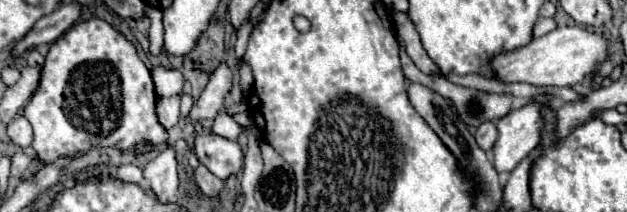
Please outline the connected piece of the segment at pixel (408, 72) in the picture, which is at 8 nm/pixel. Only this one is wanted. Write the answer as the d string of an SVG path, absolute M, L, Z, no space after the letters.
M400 48L400 60L402 60L402 70L404 70L404 76L410 80L410 82L418 82L418 84L424 84L428 86L430 90L436 90L436 94L440 94L442 98L448 98L452 100L456 112L458 112L458 118L466 124L466 126L474 126L478 128L482 122L494 122L498 118L502 118L504 114L510 112L512 108L512 96L508 94L488 94L488 92L482 92L482 90L474 90L474 88L464 88L464 86L458 86L450 80L442 80L440 76L428 76L428 74L422 74L414 62L408 58L408 54L404 52L404 48Z

